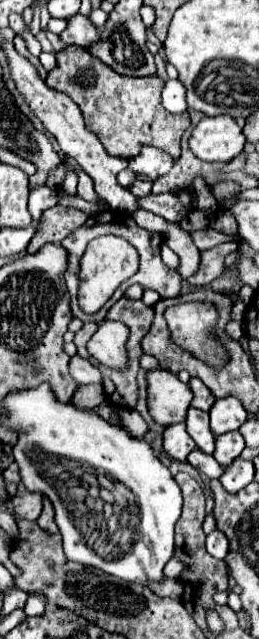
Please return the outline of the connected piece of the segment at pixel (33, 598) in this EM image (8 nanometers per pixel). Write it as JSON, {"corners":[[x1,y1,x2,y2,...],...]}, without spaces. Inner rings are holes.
{"corners":[[33,593,33,595,29,595,27,605,25,605,23,611,25,611,27,617,37,617,37,615,41,615,41,613,45,611,45,595,43,595,43,593]]}

